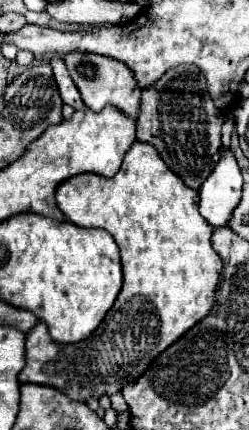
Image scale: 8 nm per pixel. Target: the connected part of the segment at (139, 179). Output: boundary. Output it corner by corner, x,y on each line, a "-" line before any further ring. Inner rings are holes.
135,141
125,153
121,169
115,177
103,177
97,173
81,173
65,179
57,191
55,199
59,209
69,221
79,227
95,227
111,233
121,249
123,263
123,289
115,305
105,315
99,329
85,341
77,345
59,345
51,341
43,321
33,325
33,331
25,335
25,367
19,373
19,383
41,383
63,389
71,399
87,401
89,397
113,395
123,389
127,381
137,379
151,361
165,351
173,341
177,341
187,329
201,321
215,303
215,289
221,275
221,257
211,247
213,227
201,219
197,211
199,193
185,187
157,155
155,147

